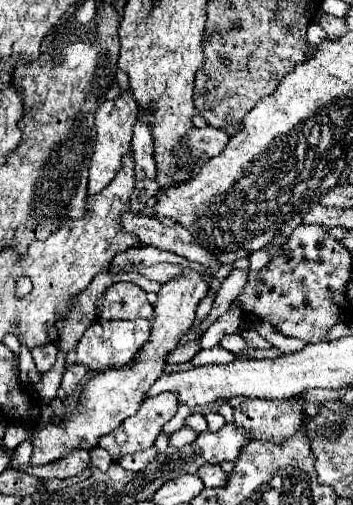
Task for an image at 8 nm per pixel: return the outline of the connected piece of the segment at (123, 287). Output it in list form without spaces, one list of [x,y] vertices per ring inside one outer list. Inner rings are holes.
[[[120,281],[110,285],[102,293],[102,305],[98,317],[104,321],[148,319],[150,315],[152,315],[152,305],[146,299],[146,291],[136,283]]]

